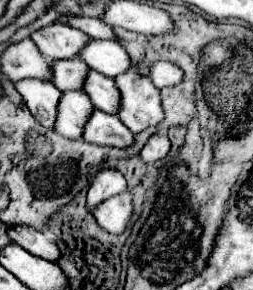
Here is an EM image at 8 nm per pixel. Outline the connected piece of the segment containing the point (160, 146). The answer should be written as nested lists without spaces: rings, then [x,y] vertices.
[[[158,132],[158,134],[154,134],[154,136],[148,138],[148,142],[144,144],[144,148],[140,150],[140,156],[142,156],[142,160],[146,164],[150,164],[150,162],[156,162],[156,160],[162,160],[168,154],[168,150],[170,150],[168,136],[162,134],[162,132]]]

